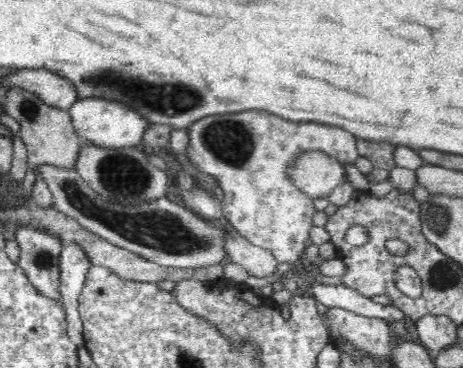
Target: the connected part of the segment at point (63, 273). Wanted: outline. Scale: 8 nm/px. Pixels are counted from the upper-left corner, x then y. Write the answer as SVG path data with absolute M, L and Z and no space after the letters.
M66 244L60 253L60 294L65 308L68 336L77 347L83 345L83 323L78 312L78 297L82 293L91 263L78 244Z

